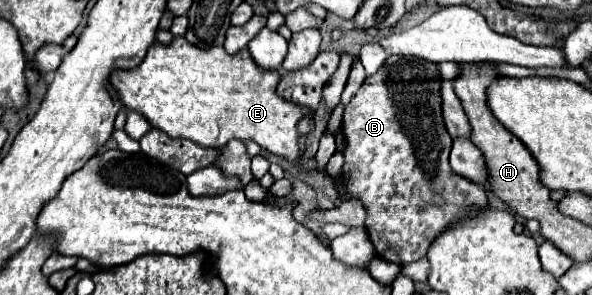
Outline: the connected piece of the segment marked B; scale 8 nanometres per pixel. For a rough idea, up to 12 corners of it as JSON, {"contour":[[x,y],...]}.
{"contour":[[434,63],[344,109],[342,181],[378,257],[422,259],[484,187],[448,165]]}

